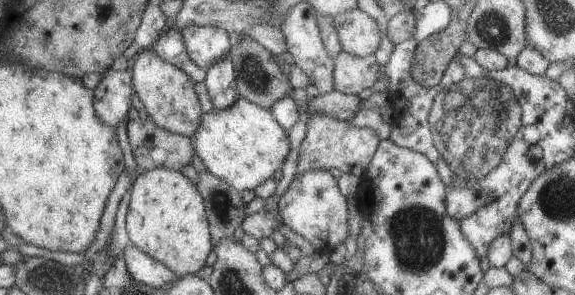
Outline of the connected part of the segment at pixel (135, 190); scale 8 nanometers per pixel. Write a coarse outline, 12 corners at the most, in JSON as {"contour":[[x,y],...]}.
{"contour":[[180,170],[133,181],[130,243],[175,275],[214,251],[202,195]]}

